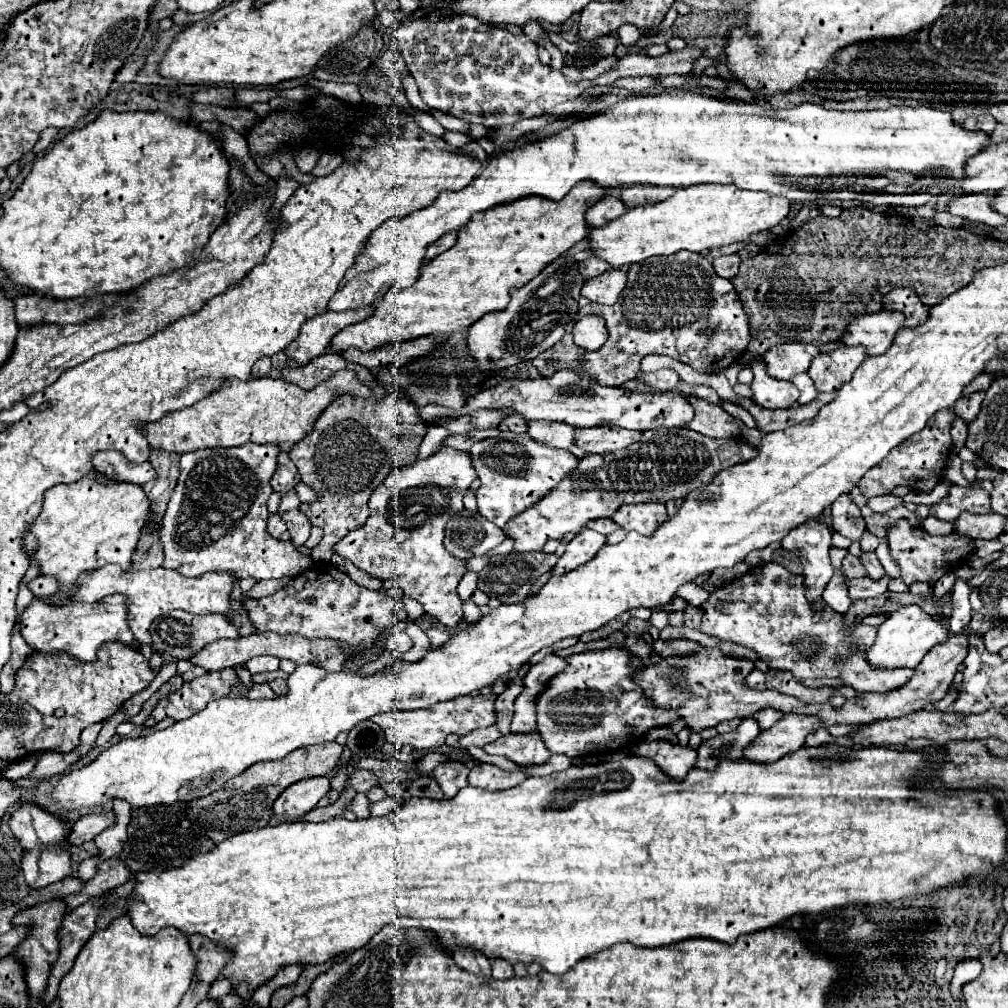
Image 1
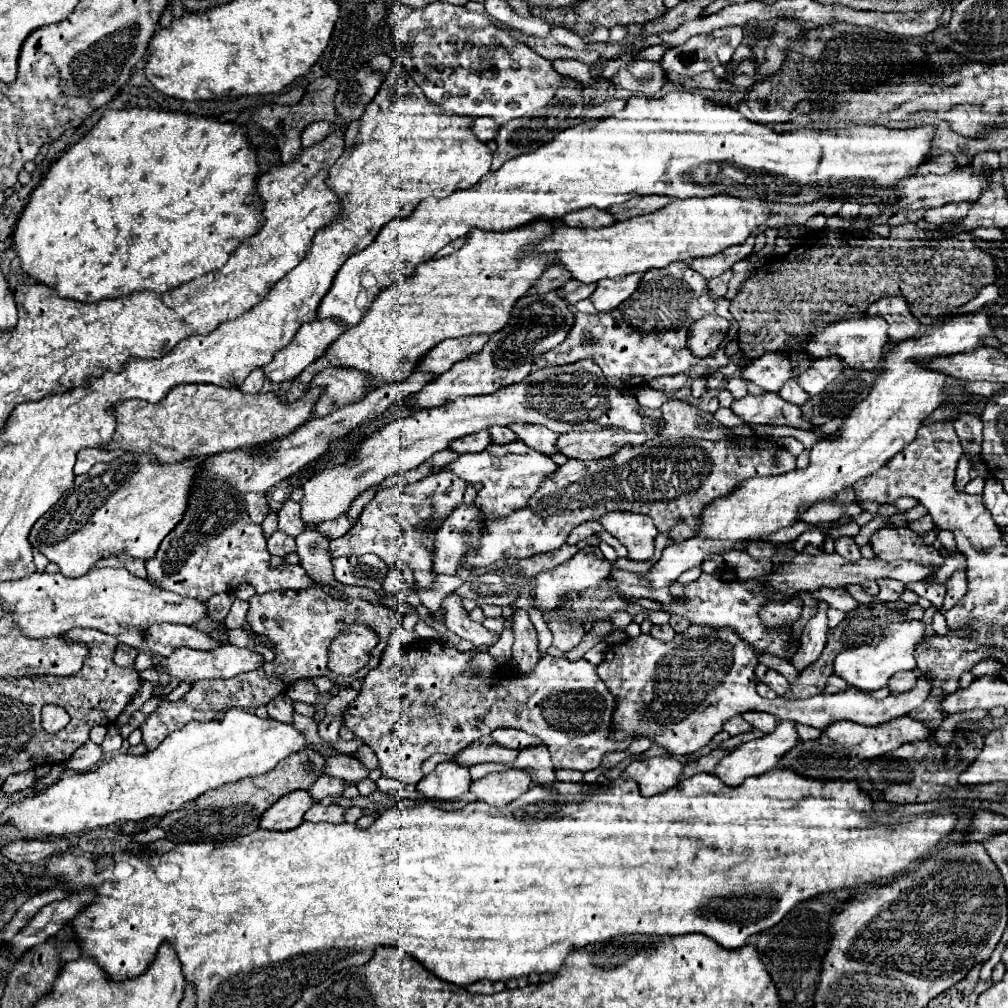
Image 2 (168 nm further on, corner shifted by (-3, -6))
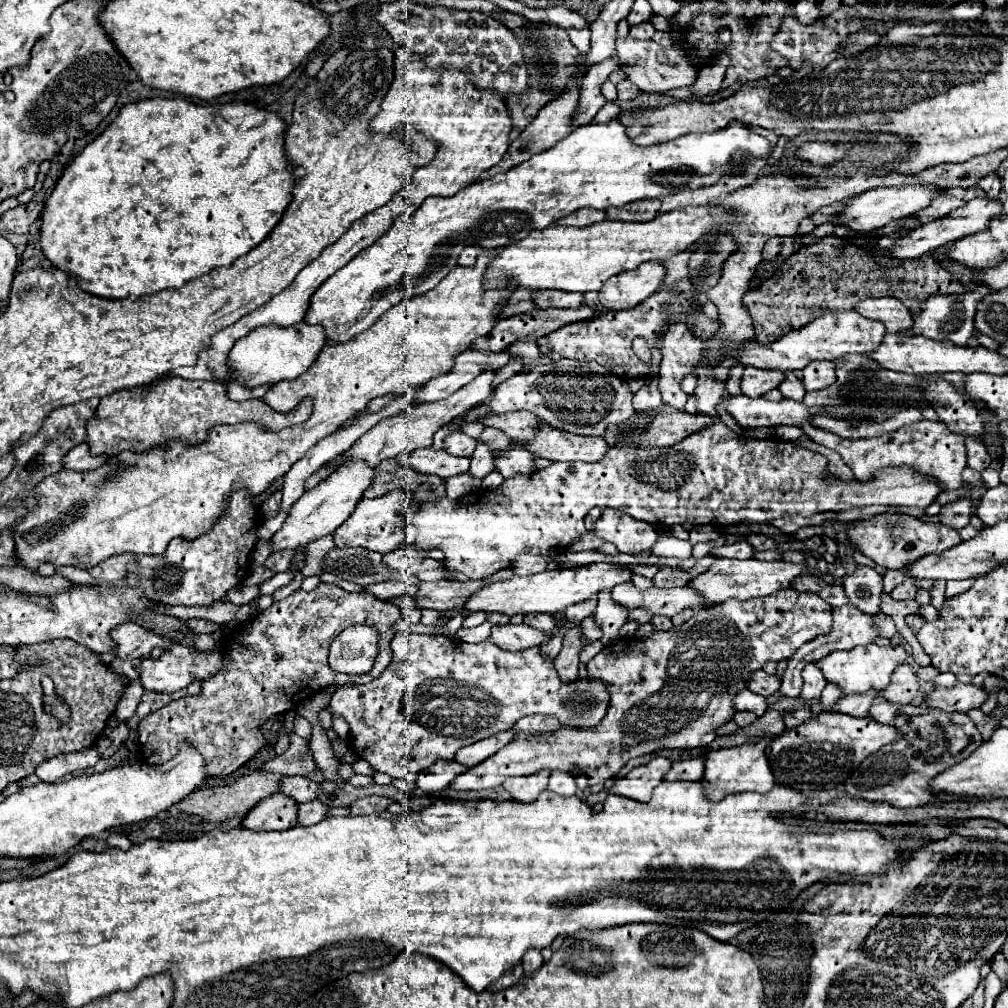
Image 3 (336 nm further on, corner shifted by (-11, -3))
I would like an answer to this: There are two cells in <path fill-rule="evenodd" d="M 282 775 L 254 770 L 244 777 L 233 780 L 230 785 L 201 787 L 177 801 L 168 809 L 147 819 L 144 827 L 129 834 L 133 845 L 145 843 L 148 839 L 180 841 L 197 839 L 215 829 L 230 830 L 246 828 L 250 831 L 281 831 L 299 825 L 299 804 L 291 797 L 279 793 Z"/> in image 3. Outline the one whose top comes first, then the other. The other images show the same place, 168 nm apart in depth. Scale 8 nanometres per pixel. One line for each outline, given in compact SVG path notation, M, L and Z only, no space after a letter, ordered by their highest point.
M254 770L244 777L233 780L230 785L215 787L201 787L190 793L181 801L177 801L168 809L157 813L155 817L147 819L144 827L135 829L129 834L133 845L145 843L148 839L159 839L164 841L180 841L197 839L204 833L215 831L215 829L230 830L241 828L242 820L257 801L270 797L279 792L279 783L282 775L267 771Z
M277 792L257 801L242 820L241 828L250 831L281 831L299 825L299 804Z

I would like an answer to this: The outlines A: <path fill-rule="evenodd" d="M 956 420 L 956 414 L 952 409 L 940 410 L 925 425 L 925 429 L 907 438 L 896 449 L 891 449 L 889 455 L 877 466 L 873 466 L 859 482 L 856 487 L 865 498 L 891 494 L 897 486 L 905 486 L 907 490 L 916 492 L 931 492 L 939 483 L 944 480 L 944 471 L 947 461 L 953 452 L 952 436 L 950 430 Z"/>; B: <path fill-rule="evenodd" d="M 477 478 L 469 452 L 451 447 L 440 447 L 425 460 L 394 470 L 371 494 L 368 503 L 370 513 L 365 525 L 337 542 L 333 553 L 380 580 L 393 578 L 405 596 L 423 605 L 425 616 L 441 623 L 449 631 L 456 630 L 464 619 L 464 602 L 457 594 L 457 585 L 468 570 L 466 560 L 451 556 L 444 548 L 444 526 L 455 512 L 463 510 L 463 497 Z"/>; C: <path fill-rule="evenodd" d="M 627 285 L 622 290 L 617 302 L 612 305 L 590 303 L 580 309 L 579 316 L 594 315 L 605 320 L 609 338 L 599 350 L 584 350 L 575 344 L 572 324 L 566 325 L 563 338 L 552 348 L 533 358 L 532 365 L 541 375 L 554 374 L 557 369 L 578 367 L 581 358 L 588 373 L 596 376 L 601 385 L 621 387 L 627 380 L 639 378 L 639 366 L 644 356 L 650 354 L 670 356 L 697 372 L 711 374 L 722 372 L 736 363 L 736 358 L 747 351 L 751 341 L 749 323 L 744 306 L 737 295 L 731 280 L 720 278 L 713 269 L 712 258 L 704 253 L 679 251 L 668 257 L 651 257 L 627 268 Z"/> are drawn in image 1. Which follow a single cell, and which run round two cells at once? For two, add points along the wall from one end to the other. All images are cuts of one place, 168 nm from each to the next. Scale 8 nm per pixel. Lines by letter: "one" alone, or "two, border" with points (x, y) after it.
A: one
B: one
C: one

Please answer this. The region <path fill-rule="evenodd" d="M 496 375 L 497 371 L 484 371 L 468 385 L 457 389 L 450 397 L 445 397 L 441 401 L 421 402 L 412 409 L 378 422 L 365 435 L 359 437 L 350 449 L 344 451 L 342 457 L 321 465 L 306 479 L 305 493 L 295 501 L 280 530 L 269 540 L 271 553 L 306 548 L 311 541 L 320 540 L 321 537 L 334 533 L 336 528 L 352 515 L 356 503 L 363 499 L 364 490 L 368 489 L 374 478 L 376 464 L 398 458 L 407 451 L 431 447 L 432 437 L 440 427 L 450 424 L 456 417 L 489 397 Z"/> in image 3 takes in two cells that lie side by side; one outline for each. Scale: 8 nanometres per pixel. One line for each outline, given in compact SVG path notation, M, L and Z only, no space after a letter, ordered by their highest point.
M484 371L477 375L473 381L468 385L463 385L460 389L457 389L450 397L445 397L441 401L434 402L421 402L412 409L407 409L403 413L397 413L397 415L388 417L383 421L378 422L370 431L365 435L359 437L354 442L350 449L343 452L342 457L336 458L332 461L326 462L321 465L319 469L314 471L308 479L304 482L305 491L315 489L319 483L330 477L333 471L349 464L350 462L365 461L369 467L375 467L381 461L398 458L400 454L407 451L412 451L418 448L431 447L432 437L440 427L450 424L451 421L462 415L465 411L477 406L477 403L484 401L489 397L492 391L492 383L497 375L497 371Z
M365 461L350 462L333 471L330 477L319 483L315 489L305 491L290 508L280 530L269 540L271 553L306 548L311 541L320 540L321 537L334 533L336 528L352 515L356 503L363 499L364 490L371 485L374 475L375 468L369 467Z

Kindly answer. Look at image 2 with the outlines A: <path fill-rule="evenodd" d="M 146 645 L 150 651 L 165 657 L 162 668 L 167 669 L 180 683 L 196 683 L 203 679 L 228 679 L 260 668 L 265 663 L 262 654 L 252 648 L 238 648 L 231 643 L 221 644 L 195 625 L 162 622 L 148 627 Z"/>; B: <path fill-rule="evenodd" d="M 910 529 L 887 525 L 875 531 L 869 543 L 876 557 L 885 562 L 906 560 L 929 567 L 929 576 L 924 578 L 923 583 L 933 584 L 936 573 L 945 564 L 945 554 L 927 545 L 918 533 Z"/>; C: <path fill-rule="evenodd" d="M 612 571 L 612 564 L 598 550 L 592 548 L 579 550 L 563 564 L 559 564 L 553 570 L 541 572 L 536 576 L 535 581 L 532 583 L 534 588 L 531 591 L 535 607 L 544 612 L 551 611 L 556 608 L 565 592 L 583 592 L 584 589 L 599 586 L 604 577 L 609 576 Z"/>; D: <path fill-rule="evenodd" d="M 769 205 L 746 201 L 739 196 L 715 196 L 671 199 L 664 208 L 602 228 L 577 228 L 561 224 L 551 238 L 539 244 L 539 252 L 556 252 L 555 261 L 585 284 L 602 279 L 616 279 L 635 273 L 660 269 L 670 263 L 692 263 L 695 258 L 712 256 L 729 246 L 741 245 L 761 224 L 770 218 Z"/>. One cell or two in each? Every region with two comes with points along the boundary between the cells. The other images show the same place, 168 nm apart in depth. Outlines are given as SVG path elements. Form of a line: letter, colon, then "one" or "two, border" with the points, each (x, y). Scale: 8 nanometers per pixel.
A: two, border (221, 644), (214, 649), (206, 650), (182, 646), (165, 657)
B: one
C: one
D: one

